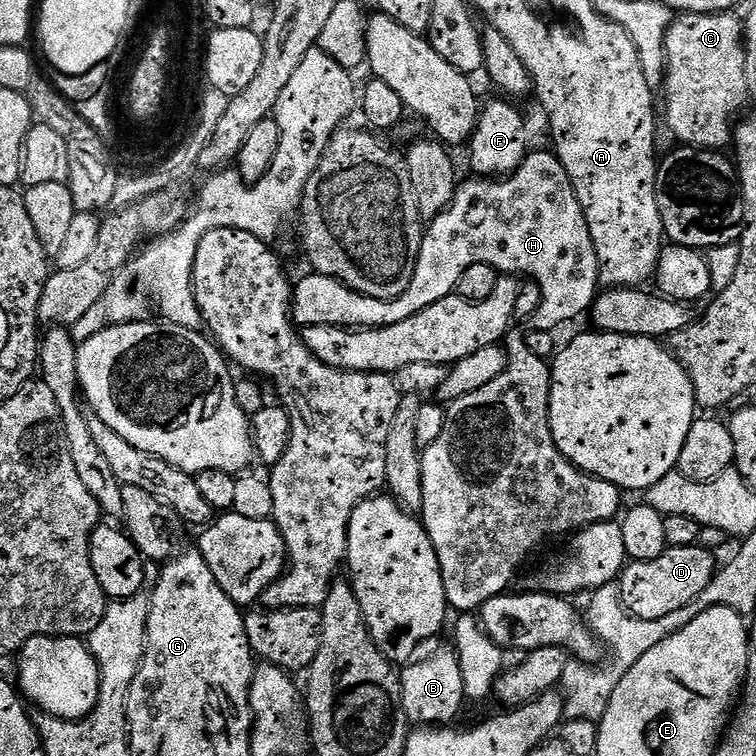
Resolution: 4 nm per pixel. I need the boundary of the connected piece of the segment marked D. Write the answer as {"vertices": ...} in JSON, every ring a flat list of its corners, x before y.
{"vertices":[[699,546,690,548,668,547,662,555,653,560,638,560,629,563,621,572,619,578,620,597,630,610,638,618,666,618,666,614,674,614,674,610,682,610,706,586,710,586,713,576,718,571,718,563,711,551]]}

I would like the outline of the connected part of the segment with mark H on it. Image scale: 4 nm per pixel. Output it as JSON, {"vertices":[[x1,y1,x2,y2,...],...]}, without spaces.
{"vertices":[[529,151,527,156,521,162,515,172,505,175,503,178,469,178,464,184,461,183,457,187,452,205,445,212,438,214,424,228,424,236,420,239,419,256,415,262,414,276,410,280,410,285,406,288,402,295,392,300,379,300,378,298,370,298,366,294,358,294,354,290,350,290,342,282,338,282,329,276,321,276,319,274,307,274,299,281,295,281,292,290,292,318,297,325,300,326,338,326,339,328,350,328,359,330,361,328,384,328,386,325,396,325,398,322,405,321,406,318,413,317,414,314,420,313,428,306,432,306,434,302,441,301,446,296,453,295,458,278,462,278,462,273,469,266,475,264,485,264,496,269,501,274,519,274,524,278,531,278,534,283,542,290,542,298,544,299,543,307,549,308,552,312,541,310,532,317,530,324,533,329,552,332,556,330,559,324,568,324,571,320,576,320,580,315,587,313,591,309,598,295,598,285,600,284,600,267,598,266,598,254,594,250,594,242,590,238,590,226,586,226,586,218,582,214,582,206,578,202,578,198,574,194,574,186,570,182,570,178,566,174,566,170,562,166,562,162,551,151,534,152]]}

